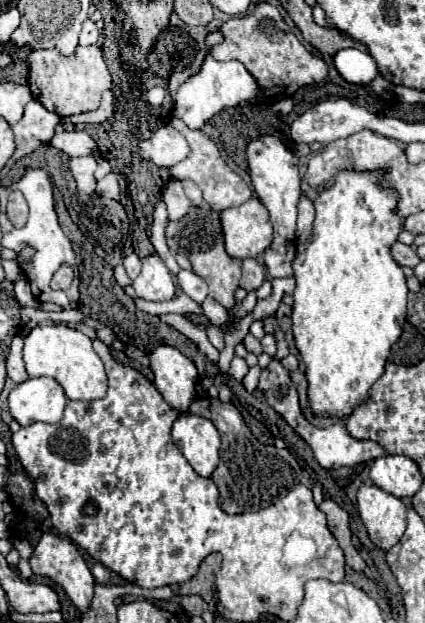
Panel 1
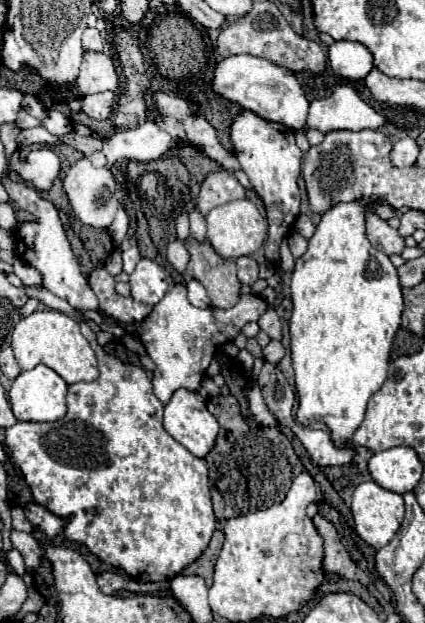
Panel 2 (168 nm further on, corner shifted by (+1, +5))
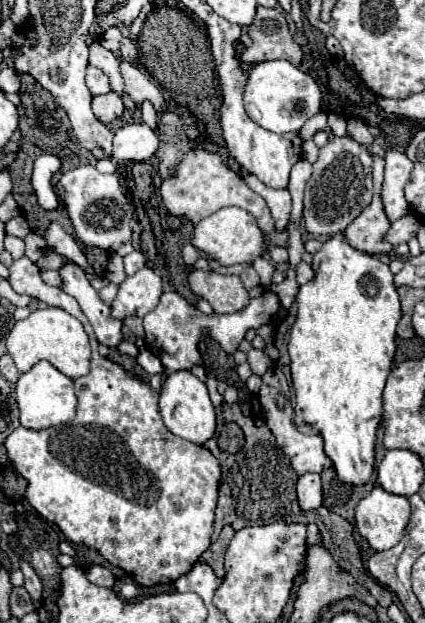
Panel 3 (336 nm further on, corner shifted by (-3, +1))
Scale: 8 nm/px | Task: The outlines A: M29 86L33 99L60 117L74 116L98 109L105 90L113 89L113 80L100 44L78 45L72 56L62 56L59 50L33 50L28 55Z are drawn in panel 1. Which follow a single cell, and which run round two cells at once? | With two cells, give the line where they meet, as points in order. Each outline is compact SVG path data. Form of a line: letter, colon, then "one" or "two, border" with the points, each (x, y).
A: one

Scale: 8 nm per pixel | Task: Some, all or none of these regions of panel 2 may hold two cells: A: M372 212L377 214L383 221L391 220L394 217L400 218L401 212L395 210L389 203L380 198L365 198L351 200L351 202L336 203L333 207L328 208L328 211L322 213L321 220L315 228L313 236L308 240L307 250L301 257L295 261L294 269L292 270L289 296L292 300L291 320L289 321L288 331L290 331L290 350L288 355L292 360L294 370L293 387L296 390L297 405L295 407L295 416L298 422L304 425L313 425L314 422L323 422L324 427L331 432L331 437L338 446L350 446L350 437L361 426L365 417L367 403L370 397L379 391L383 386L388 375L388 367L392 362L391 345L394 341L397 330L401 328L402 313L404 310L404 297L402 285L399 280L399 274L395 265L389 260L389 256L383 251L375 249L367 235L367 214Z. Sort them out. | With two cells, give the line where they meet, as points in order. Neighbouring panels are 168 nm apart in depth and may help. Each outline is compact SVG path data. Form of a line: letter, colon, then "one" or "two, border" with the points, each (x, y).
A: one

